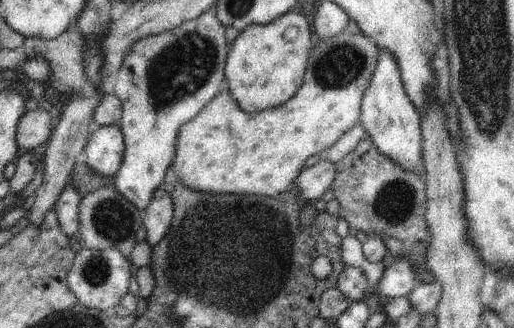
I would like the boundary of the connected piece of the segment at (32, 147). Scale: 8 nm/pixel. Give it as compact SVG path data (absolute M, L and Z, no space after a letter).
M45 110L25 112L16 129L16 144L21 152L42 150L51 137L56 121Z

